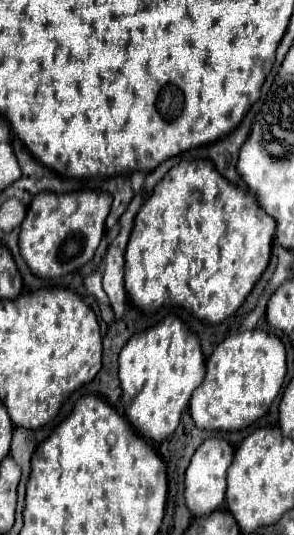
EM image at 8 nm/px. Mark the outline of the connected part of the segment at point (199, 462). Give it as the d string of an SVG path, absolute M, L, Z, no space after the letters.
M221 438L205 440L199 450L193 454L191 464L185 472L185 504L193 516L205 516L225 504L225 476L227 468L233 462L233 446Z

